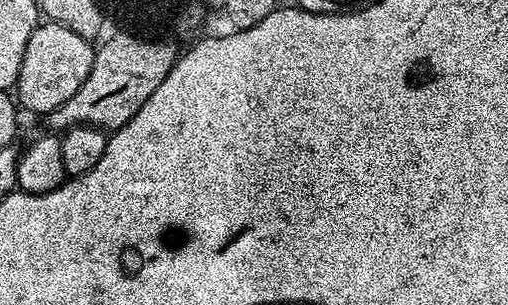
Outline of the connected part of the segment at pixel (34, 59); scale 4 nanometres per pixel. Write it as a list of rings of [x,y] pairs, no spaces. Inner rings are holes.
[[[46,20],[35,26],[32,36],[28,40],[28,48],[24,48],[24,60],[20,60],[20,72],[16,83],[16,102],[23,111],[31,110],[34,114],[48,116],[56,108],[63,106],[80,88],[82,81],[88,76],[88,72],[94,63],[95,47],[87,39],[73,34],[68,28],[60,24]]]

